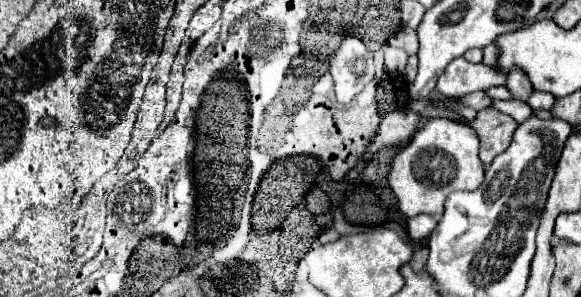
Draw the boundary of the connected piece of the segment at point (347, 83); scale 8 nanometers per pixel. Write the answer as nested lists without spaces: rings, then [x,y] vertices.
[[[347,36],[331,58],[329,72],[335,80],[335,94],[341,104],[349,104],[375,78],[375,64],[357,36]]]

